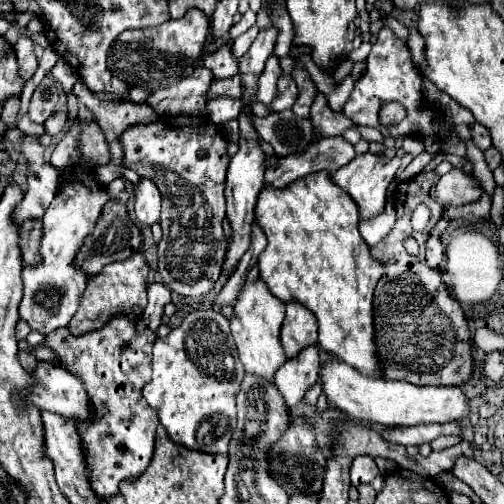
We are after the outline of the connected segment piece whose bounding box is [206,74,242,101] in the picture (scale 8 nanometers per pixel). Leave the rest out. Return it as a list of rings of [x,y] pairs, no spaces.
[[[236,74],[230,79],[218,79],[218,81],[212,81],[210,83],[210,89],[206,93],[206,101],[216,97],[216,95],[230,95],[230,97],[238,97],[242,93],[242,87],[240,87],[240,75]]]

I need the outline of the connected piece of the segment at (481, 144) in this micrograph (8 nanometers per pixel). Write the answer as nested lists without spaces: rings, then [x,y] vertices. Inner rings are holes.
[[[474,123],[474,127],[472,127],[472,141],[476,143],[476,147],[478,147],[480,151],[486,151],[486,149],[492,145],[490,131],[488,131],[484,125]]]

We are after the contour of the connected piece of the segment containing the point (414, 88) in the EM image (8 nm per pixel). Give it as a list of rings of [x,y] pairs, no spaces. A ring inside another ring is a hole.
[[[382,27],[378,33],[378,41],[374,43],[368,61],[366,61],[366,73],[354,83],[354,89],[350,93],[350,99],[343,106],[343,114],[352,119],[356,125],[368,125],[378,129],[384,137],[406,137],[406,135],[414,135],[414,137],[436,137],[442,135],[444,129],[444,115],[442,111],[434,109],[434,105],[428,105],[424,101],[422,95],[422,75],[418,71],[418,67],[412,61],[410,55],[410,47],[406,45],[406,41],[402,41],[392,29]],[[384,101],[398,101],[406,107],[408,115],[406,119],[398,125],[398,127],[380,127],[378,123],[378,109]]]

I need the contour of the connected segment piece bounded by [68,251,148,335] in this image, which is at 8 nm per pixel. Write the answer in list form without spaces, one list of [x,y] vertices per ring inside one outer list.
[[[138,251],[130,259],[120,261],[120,263],[110,263],[100,271],[100,275],[94,275],[88,279],[88,291],[84,291],[84,299],[80,301],[80,311],[72,317],[72,323],[68,323],[68,329],[72,335],[82,335],[94,329],[100,329],[108,317],[110,309],[124,309],[124,315],[134,319],[132,307],[140,305],[146,307],[146,281],[148,281],[148,265],[144,255]]]

